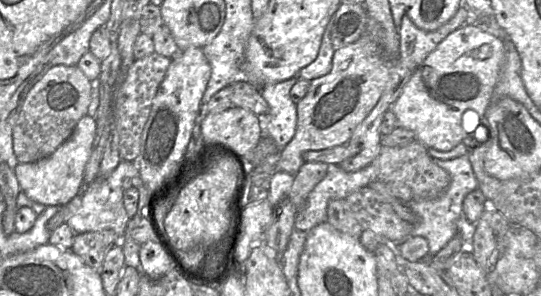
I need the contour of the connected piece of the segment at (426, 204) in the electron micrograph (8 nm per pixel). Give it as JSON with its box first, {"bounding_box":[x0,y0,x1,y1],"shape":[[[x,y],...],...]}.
{"bounding_box":[407,155,478,256],"shape":[[[467,155],[450,160],[434,159],[434,161],[445,167],[445,171],[448,172],[450,176],[448,187],[433,199],[417,199],[407,203],[419,218],[419,222],[413,225],[411,236],[425,238],[431,256],[440,252],[460,232],[471,232],[474,225],[469,224],[463,217],[463,201],[467,194],[478,189],[478,180]]]}

